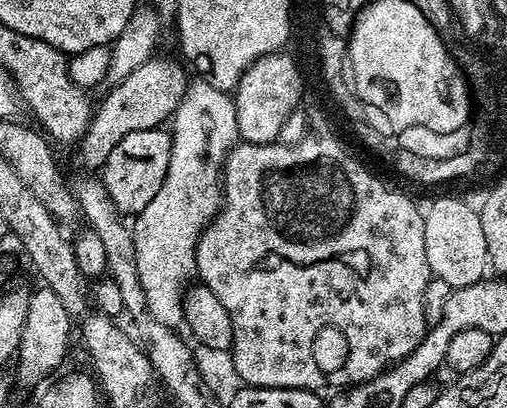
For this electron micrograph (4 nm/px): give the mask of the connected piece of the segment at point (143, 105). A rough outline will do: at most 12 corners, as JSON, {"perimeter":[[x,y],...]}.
{"perimeter":[[152,57],[97,103],[74,148],[98,172],[121,137],[162,128],[188,68]]}

